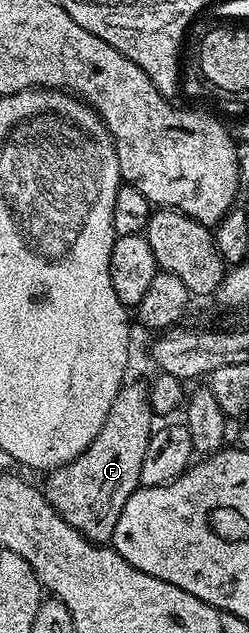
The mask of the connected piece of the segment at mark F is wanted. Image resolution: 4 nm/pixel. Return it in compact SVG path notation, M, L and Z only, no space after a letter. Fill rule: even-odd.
M123 383L96 438L75 460L53 469L45 477L46 501L84 538L99 546L113 541L124 502L140 487L140 466L152 431L150 393L147 385Z

